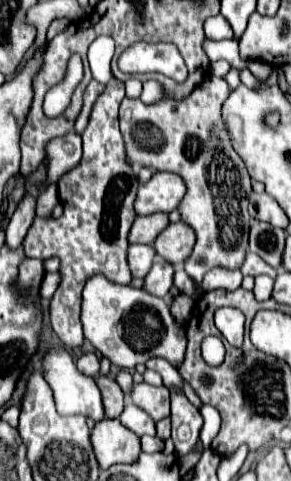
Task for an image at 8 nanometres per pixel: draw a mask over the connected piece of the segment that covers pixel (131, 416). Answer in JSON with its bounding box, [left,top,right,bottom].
[120,402,156,436]

